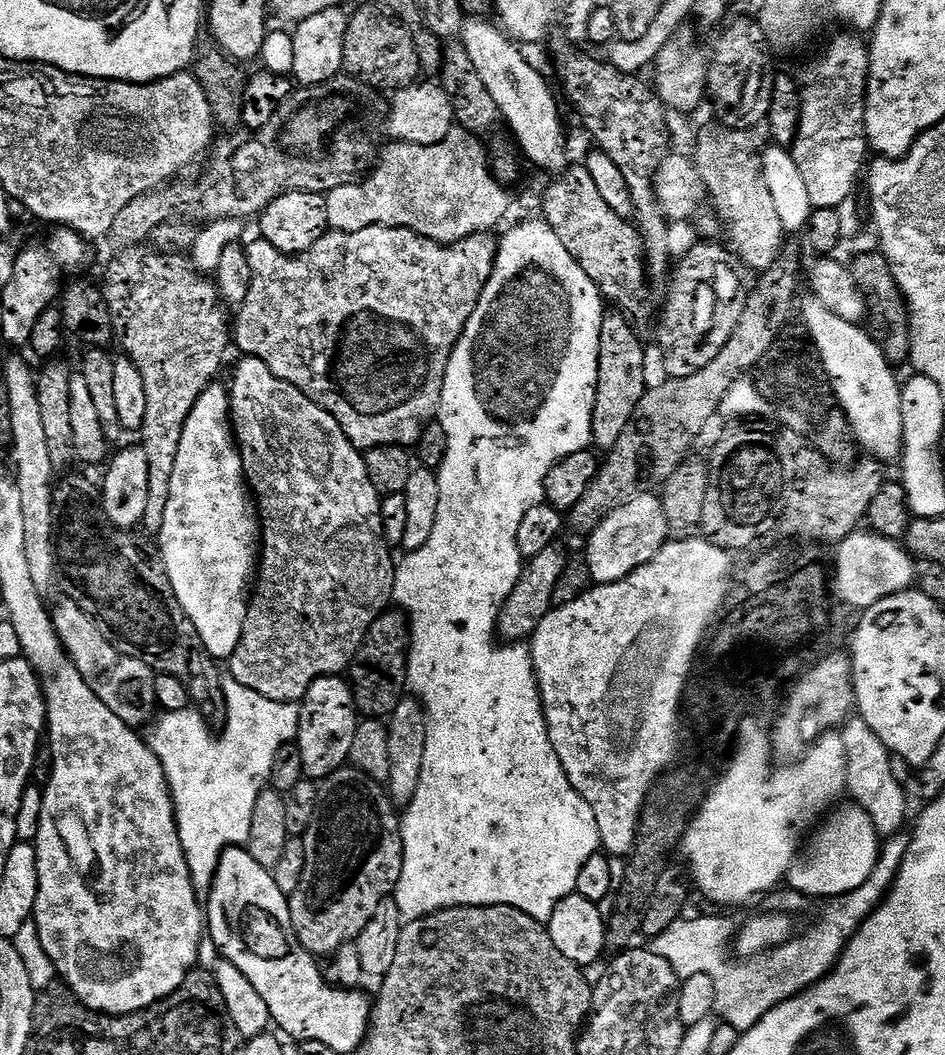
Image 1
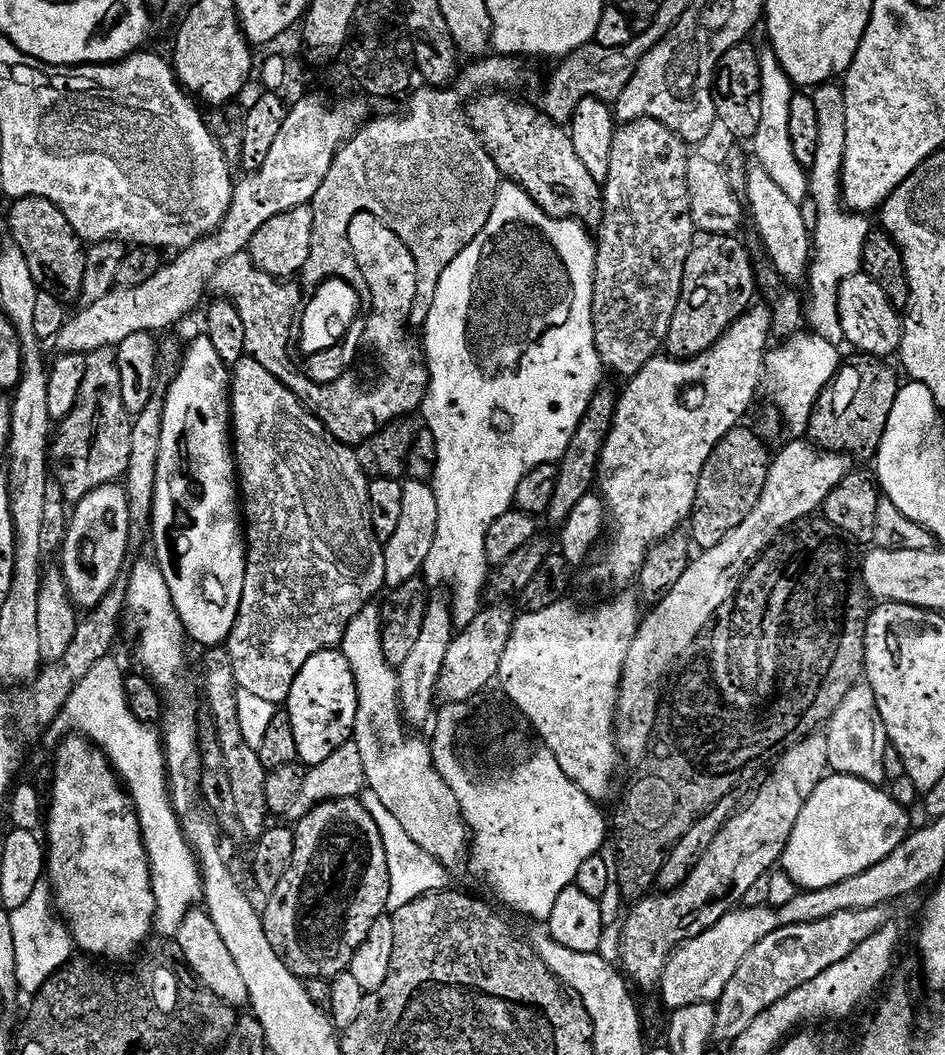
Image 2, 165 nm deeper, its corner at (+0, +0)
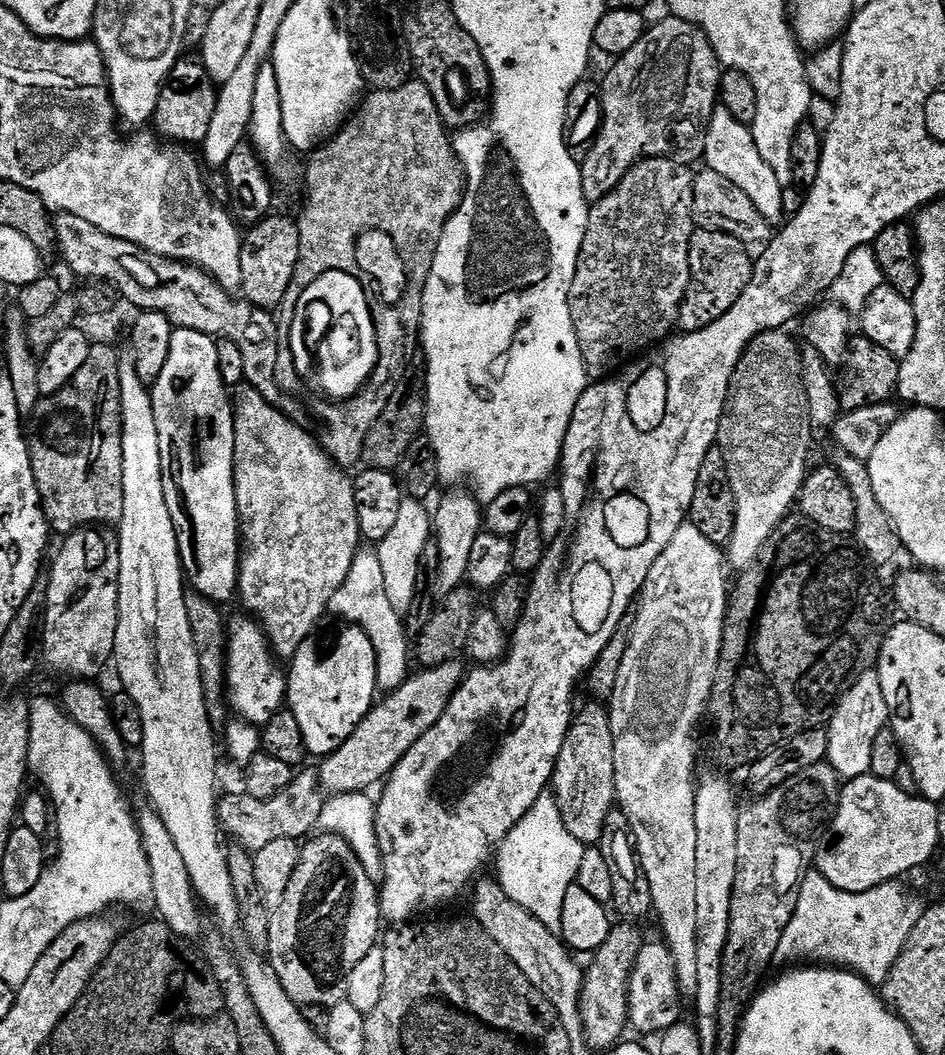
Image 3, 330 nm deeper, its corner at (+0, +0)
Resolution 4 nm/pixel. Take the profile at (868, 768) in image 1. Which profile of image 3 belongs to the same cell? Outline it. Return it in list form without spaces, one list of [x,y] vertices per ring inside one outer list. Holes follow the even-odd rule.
[[[869,670],[851,681],[850,687],[840,697],[826,725],[828,730],[828,758],[826,763],[845,781],[869,775],[870,758],[874,749],[874,738],[888,724],[888,707],[882,694],[879,671]]]

